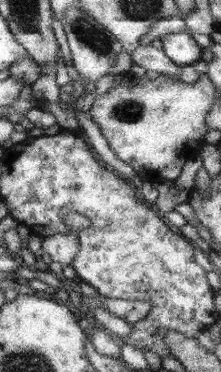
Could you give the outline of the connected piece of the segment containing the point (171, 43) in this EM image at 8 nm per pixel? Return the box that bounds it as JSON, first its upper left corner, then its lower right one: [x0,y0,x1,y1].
[161,32,202,66]

